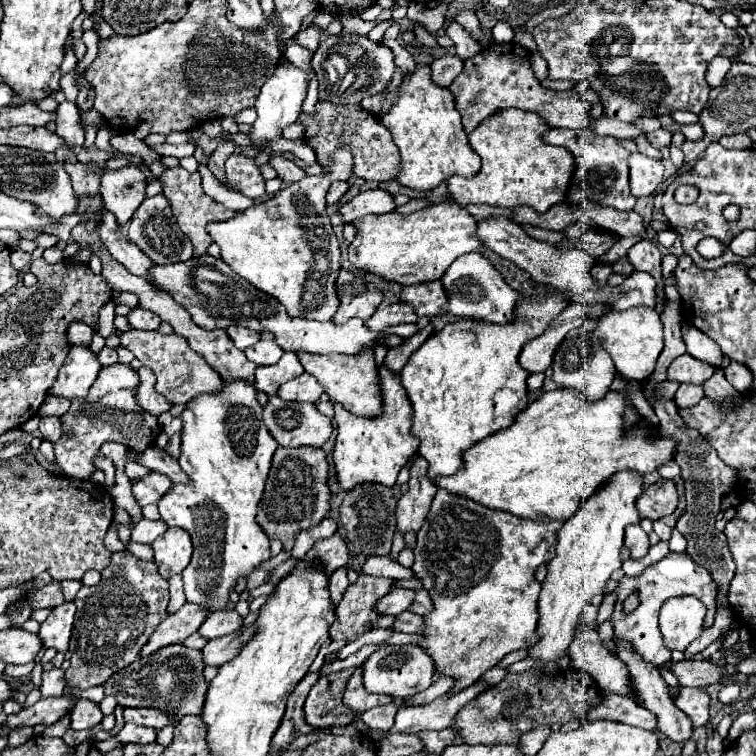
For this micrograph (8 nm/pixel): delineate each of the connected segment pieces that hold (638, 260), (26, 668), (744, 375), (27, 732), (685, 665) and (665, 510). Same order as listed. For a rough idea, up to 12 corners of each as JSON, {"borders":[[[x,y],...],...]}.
{"borders":[[[639,240],[627,258],[635,270],[661,282],[661,254],[653,240]],[[34,661],[23,665],[7,664],[4,673],[19,678],[32,672]],[[731,360],[725,376],[741,392],[751,384],[751,372]],[[15,728],[8,736],[8,746],[17,747],[33,738],[33,728]],[[709,660],[671,662],[669,670],[681,687],[705,688],[721,674]],[[659,480],[637,498],[641,518],[659,520],[677,506],[671,480]]]}

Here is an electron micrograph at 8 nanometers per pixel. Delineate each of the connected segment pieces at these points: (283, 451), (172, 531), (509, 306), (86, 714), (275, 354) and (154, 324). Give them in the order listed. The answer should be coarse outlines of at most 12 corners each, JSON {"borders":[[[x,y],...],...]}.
{"borders":[[[315,446],[273,454],[257,522],[289,552],[331,510]],[[183,528],[155,538],[155,564],[169,580],[185,570],[193,546]],[[479,252],[443,274],[449,314],[505,324],[519,294]],[[79,698],[71,712],[73,730],[89,730],[103,720],[99,706]],[[257,342],[245,356],[257,366],[279,362],[283,350],[277,342]],[[133,308],[127,320],[133,328],[139,330],[157,330],[161,318],[143,310]]]}

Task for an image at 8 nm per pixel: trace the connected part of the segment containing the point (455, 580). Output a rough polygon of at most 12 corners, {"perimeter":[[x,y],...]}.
{"perimeter":[[445,490],[413,572],[421,646],[471,686],[535,642],[562,520]]}

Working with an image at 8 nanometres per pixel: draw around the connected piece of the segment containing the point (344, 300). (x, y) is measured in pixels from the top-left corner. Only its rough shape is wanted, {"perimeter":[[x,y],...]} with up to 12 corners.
{"perimeter":[[341,268],[335,324],[369,320],[383,294],[361,274]]}

